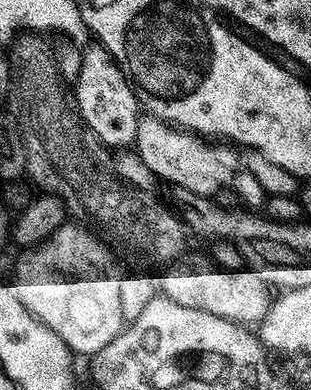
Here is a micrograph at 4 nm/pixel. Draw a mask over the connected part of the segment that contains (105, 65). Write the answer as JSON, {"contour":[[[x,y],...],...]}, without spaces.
{"contour":[[[94,42],[83,49],[80,74],[74,83],[75,104],[84,125],[111,149],[129,147],[136,139],[140,105],[131,82],[107,49]]]}

